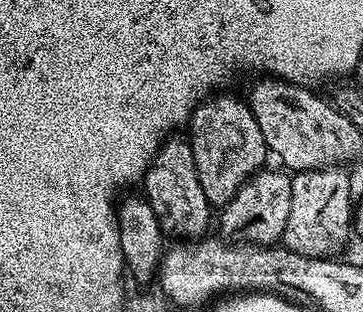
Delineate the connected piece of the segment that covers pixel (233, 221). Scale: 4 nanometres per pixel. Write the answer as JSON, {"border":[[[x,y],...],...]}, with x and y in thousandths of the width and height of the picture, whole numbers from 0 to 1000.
{"border":[[[725,538],[697,554],[636,647],[614,657],[595,705],[614,766],[634,776],[669,769],[708,788],[749,788],[780,766],[799,683],[802,567],[785,548],[769,548]]]}

